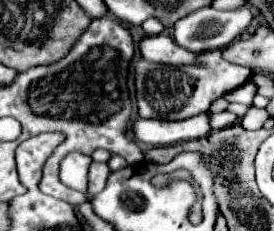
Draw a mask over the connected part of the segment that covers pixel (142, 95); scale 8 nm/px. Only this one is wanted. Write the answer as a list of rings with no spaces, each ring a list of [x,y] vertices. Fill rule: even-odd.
[[[220,50],[198,52],[194,64],[190,66],[166,66],[152,64],[146,60],[134,62],[134,86],[140,118],[162,118],[162,120],[182,120],[202,112],[208,112],[210,104],[250,79],[252,72],[244,66],[230,64],[222,58]]]

